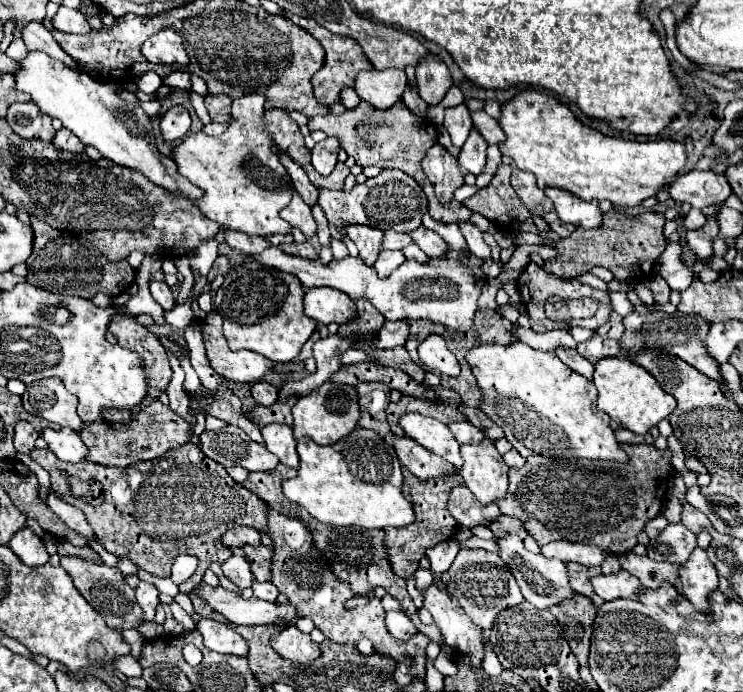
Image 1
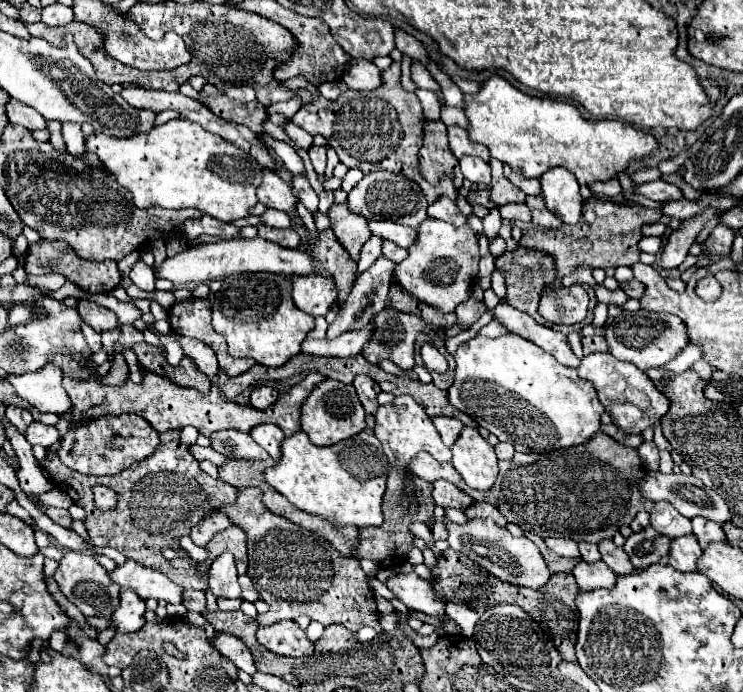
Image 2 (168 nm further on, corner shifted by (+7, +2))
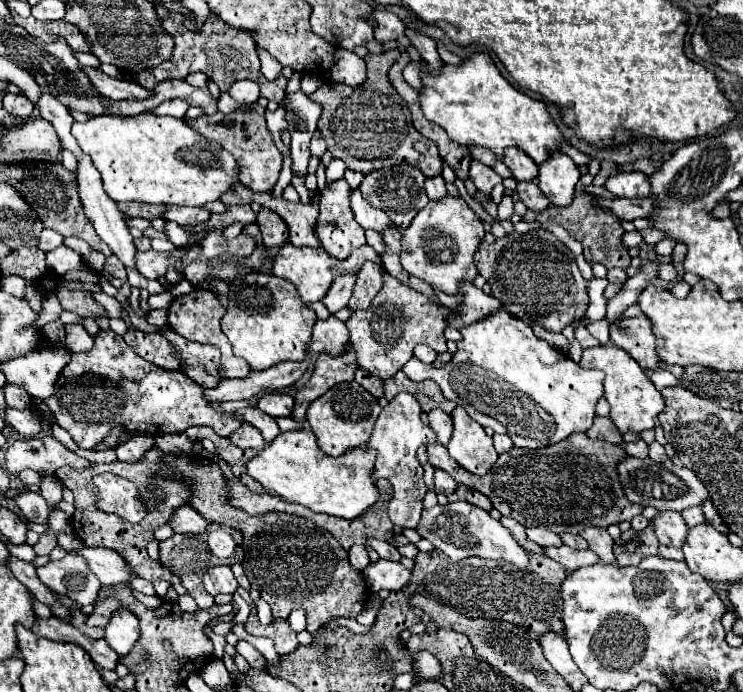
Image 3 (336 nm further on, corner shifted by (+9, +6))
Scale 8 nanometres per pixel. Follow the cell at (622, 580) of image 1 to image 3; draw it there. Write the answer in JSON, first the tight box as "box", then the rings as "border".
{"box":[544,546,598,572],"border":[[[560,546],[560,548],[544,548],[544,554],[556,562],[560,562],[566,570],[574,572],[582,566],[590,566],[596,564],[598,558],[592,550],[572,550],[568,546]]]}

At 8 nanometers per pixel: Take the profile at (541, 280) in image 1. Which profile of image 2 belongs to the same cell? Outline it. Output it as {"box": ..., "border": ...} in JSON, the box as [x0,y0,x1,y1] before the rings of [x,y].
{"box":[496,246,556,326],"border":[[[518,246],[516,250],[508,250],[508,252],[504,252],[502,256],[498,256],[498,258],[496,258],[496,268],[502,270],[502,272],[504,272],[504,278],[506,278],[506,288],[508,288],[506,302],[508,302],[508,304],[514,304],[520,312],[528,312],[528,314],[534,316],[538,322],[542,322],[542,324],[546,324],[546,326],[552,326],[552,324],[548,324],[544,318],[540,318],[540,314],[538,314],[538,298],[540,298],[540,294],[556,280],[554,258],[550,258],[550,254],[546,254],[546,252],[526,250],[526,248],[522,248],[522,246]]]}

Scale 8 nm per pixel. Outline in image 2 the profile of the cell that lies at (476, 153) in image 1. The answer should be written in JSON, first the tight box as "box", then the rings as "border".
{"box":[460,156,490,186],"border":[[[462,156],[460,158],[460,166],[462,166],[462,174],[466,180],[470,180],[472,184],[486,184],[490,186],[490,164],[484,162],[482,158],[476,156]]]}

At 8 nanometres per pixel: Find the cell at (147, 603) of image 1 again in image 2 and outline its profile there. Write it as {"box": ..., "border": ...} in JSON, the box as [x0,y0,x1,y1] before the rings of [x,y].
{"box":[112,590,144,634],"border":[[[120,590],[120,606],[112,616],[112,624],[118,634],[130,634],[140,630],[144,620],[144,600],[134,590]]]}

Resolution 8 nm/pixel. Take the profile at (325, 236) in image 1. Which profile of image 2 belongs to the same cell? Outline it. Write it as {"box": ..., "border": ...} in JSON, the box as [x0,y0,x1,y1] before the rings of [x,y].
{"box":[292,174,318,212],"border":[[[298,174],[292,178],[292,190],[294,190],[294,196],[310,210],[310,212],[316,212],[318,210],[318,196],[316,192],[312,190],[308,178],[304,174]]]}

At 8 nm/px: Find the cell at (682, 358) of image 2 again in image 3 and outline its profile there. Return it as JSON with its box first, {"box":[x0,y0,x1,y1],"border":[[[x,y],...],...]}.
{"box":[650,368,678,388],"border":[[[656,368],[654,372],[650,372],[650,380],[658,386],[658,388],[664,388],[664,386],[676,386],[678,384],[678,380],[674,378],[674,374],[672,372],[668,372],[668,370],[664,370],[664,368]]]}

